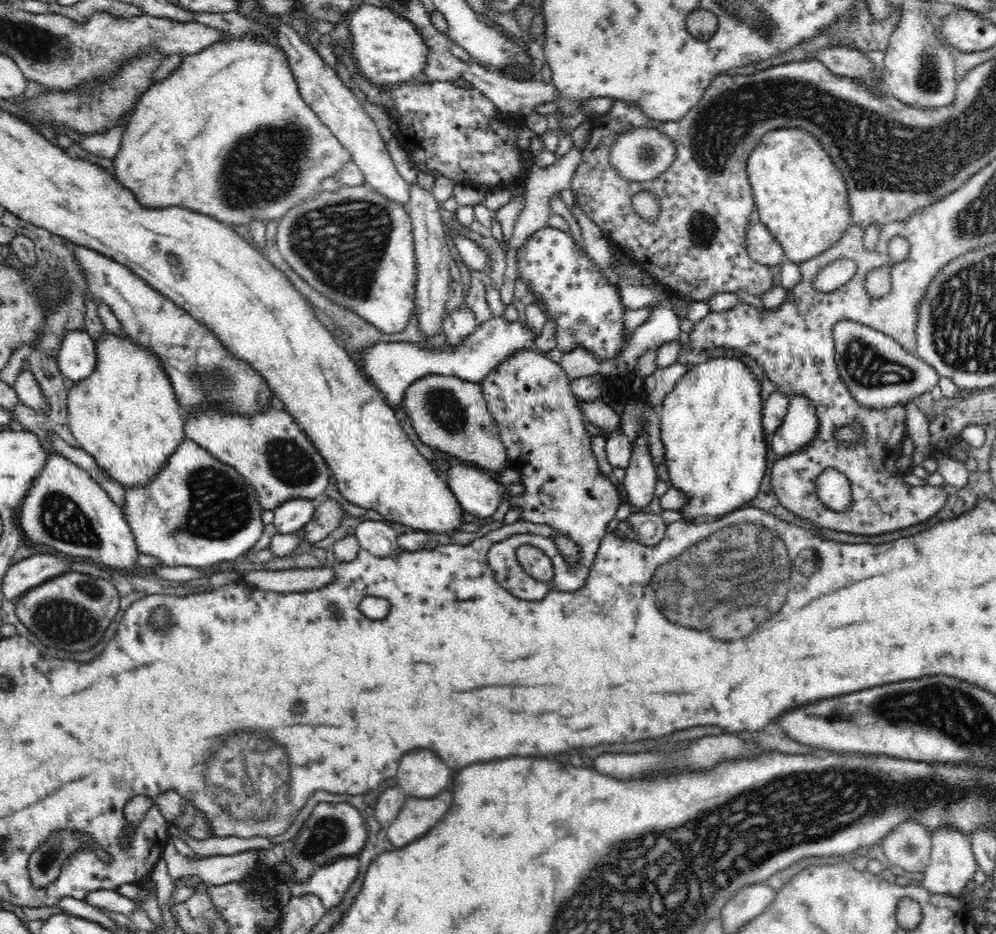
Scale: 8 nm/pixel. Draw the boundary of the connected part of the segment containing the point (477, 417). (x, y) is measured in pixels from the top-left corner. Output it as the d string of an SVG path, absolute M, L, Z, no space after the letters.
M426 375L404 390L399 407L410 421L418 440L439 456L458 459L496 474L512 467L495 418L486 408L478 383L442 375Z

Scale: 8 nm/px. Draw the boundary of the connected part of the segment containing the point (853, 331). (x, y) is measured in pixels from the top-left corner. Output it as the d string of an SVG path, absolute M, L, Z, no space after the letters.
M838 320L832 326L831 342L840 379L852 397L868 409L903 404L938 385L936 369L915 353L904 351L894 339L866 325Z

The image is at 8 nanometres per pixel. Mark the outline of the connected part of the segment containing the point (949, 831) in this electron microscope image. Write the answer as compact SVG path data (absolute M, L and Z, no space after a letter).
M938 826L932 831L931 856L925 868L922 887L932 894L951 895L957 897L965 890L968 880L972 880L974 872L978 870L971 842L968 834L956 830L953 826Z

